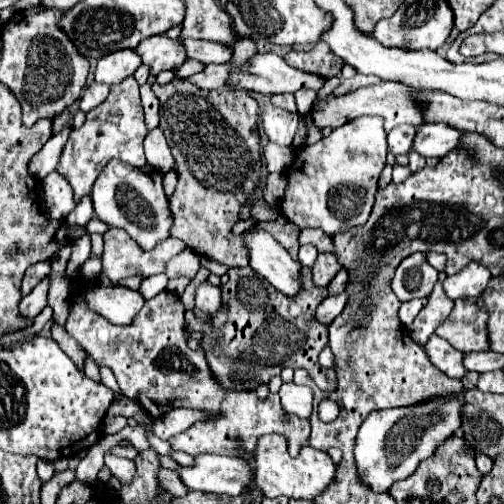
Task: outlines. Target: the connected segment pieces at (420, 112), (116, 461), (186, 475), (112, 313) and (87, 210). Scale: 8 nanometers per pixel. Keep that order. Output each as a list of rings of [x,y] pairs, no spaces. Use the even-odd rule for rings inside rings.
[[[380,82],[376,86],[366,86],[356,92],[344,94],[344,96],[328,96],[324,100],[316,100],[316,110],[314,110],[314,122],[318,126],[332,126],[338,128],[346,124],[348,120],[354,120],[358,116],[380,116],[386,120],[386,132],[390,132],[394,126],[400,124],[410,124],[414,128],[422,126],[424,120],[424,106],[418,102],[418,94],[424,90],[414,90],[414,86],[406,86],[400,82]]]
[[[106,452],[106,466],[110,468],[110,472],[122,482],[122,484],[128,484],[130,480],[134,480],[134,460],[128,460],[128,458],[116,458],[116,456],[110,456]]]
[[[200,454],[192,468],[180,468],[178,474],[188,490],[240,496],[254,482],[254,468],[244,458]]]
[[[108,286],[88,292],[86,302],[94,312],[108,318],[112,324],[128,324],[136,318],[146,300],[138,290],[130,290],[126,286]]]
[[[86,196],[82,198],[82,202],[76,202],[74,210],[68,214],[66,222],[68,224],[78,224],[78,226],[86,226],[86,222],[92,218],[94,210],[92,210],[92,198]]]

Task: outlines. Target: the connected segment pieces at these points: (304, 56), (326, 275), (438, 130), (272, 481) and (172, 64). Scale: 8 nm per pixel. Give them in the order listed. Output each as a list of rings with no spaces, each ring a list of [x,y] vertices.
[[[318,42],[312,50],[308,52],[288,52],[284,56],[284,60],[298,68],[298,70],[304,70],[304,72],[314,72],[314,74],[322,74],[326,78],[332,78],[332,76],[338,76],[344,62],[342,58],[338,58],[324,42]]]
[[[320,254],[312,266],[312,272],[314,272],[314,284],[316,286],[328,286],[330,280],[338,274],[342,266],[338,264],[336,256],[334,254]]]
[[[444,122],[426,124],[424,128],[416,130],[414,152],[418,152],[422,158],[442,158],[448,154],[448,150],[456,148],[458,138],[460,132]]]
[[[280,434],[262,436],[258,440],[254,460],[256,460],[256,486],[262,488],[262,492],[268,498],[286,496],[296,500],[314,500],[318,494],[326,492],[326,486],[334,482],[334,474],[336,474],[336,464],[332,462],[332,458],[326,452],[316,450],[312,446],[304,446],[300,454],[292,458],[288,454],[286,440]]]
[[[164,34],[150,36],[142,42],[136,52],[142,56],[142,62],[150,66],[150,74],[158,74],[162,70],[178,70],[188,58],[186,50],[182,50],[180,40],[170,40]]]

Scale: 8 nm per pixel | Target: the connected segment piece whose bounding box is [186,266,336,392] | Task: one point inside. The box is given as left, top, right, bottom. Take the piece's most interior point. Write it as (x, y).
(254, 337)

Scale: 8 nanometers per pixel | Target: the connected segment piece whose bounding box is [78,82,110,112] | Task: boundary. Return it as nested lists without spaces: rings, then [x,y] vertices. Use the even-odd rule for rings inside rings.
[[[92,82],[92,84],[86,88],[86,94],[80,98],[80,104],[78,104],[78,106],[80,106],[84,112],[90,112],[94,106],[102,104],[102,102],[108,98],[108,90],[110,90],[110,86]]]

